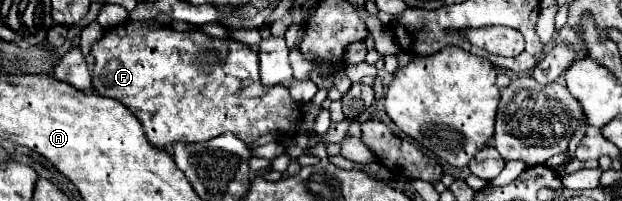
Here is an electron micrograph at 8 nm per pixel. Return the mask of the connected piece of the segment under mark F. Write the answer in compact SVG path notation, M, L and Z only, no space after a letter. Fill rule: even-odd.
M126 20L118 26L106 28L90 54L96 58L92 70L94 92L114 98L130 108L144 126L148 142L156 148L166 148L166 144L174 142L206 142L224 132L236 134L236 138L250 146L264 134L274 134L278 140L286 140L298 132L300 106L292 102L288 88L280 84L260 84L258 54L242 42L212 38L200 30L176 32L148 20Z

